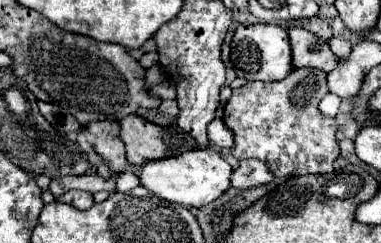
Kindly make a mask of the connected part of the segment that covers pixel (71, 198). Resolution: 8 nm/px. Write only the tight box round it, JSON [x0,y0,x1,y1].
[56,190,94,210]

